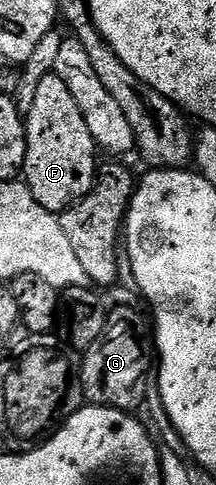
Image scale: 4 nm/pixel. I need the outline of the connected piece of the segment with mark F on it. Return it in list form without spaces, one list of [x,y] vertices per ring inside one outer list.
[[[54,74],[38,77],[35,97],[31,100],[31,109],[25,112],[27,129],[27,157],[23,163],[25,183],[31,188],[33,198],[51,213],[62,214],[71,205],[90,194],[96,184],[95,152],[97,145],[89,134],[89,128],[83,117],[83,111],[77,106],[71,91],[62,78]]]

